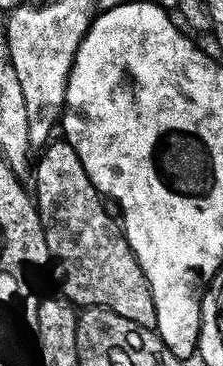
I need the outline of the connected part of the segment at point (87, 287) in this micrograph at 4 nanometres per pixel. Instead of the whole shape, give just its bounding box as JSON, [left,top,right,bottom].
[35,141,156,328]

